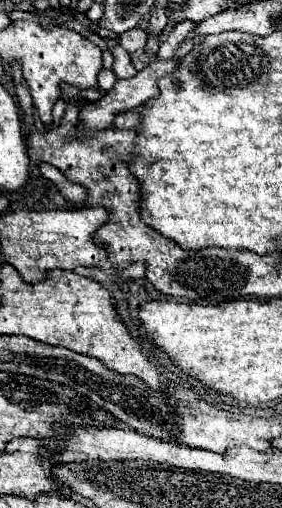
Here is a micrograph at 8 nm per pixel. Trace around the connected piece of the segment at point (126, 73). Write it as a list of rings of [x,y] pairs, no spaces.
[[[115,47],[113,49],[113,55],[115,55],[115,63],[113,63],[113,73],[117,79],[127,79],[131,75],[137,73],[137,69],[131,65],[131,57],[129,53],[123,49],[123,47]]]

